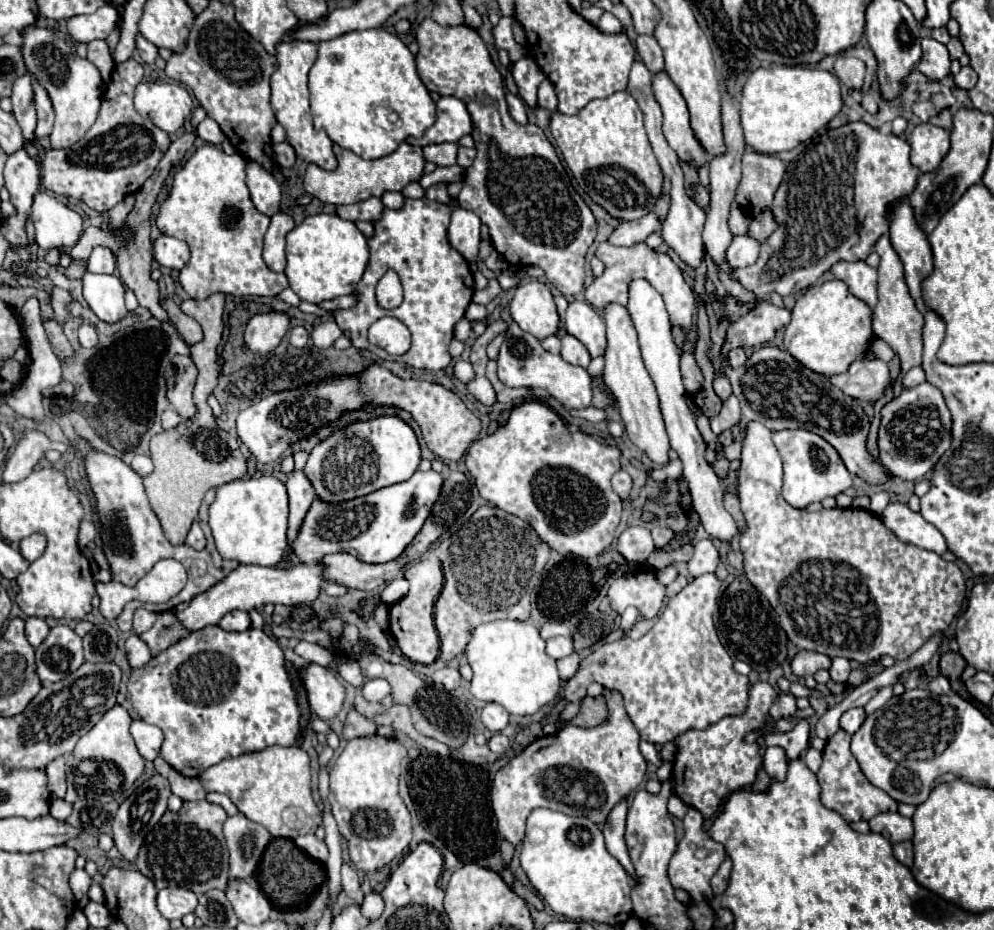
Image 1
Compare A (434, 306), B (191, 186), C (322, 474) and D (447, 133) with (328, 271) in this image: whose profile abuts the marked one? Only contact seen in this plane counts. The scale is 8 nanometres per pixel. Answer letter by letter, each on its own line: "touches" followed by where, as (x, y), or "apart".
A: touches (366, 264)
B: touches (286, 279)
C: apart
D: apart

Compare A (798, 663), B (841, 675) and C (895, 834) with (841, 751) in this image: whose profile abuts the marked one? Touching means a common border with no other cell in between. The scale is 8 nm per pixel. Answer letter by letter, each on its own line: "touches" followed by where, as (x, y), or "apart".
A: apart
B: apart
C: touches (882, 812)

